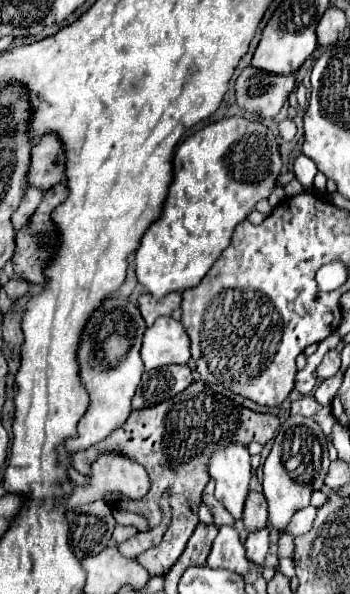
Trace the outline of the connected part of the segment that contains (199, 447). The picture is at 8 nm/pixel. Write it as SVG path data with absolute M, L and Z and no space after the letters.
M192 382L182 394L142 410L132 410L128 420L114 430L106 440L100 444L78 452L72 456L72 466L80 474L88 474L90 464L96 460L96 456L104 450L116 450L122 452L142 466L146 466L146 472L150 474L150 490L140 500L130 500L119 493L111 495L111 500L116 502L114 506L120 506L122 510L136 512L142 516L160 516L160 498L168 492L170 498L170 524L164 532L162 544L156 548L144 552L136 560L142 562L142 566L154 576L160 572L168 572L168 568L180 558L180 554L186 548L188 538L192 536L196 524L198 524L198 506L202 502L202 490L208 482L206 462L210 460L210 454L214 450L230 446L230 442L238 442L242 446L248 446L250 442L266 444L274 438L276 428L280 426L278 418L274 414L258 414L252 412L240 404L236 404L232 398L218 392L218 388L206 384L206 382Z

